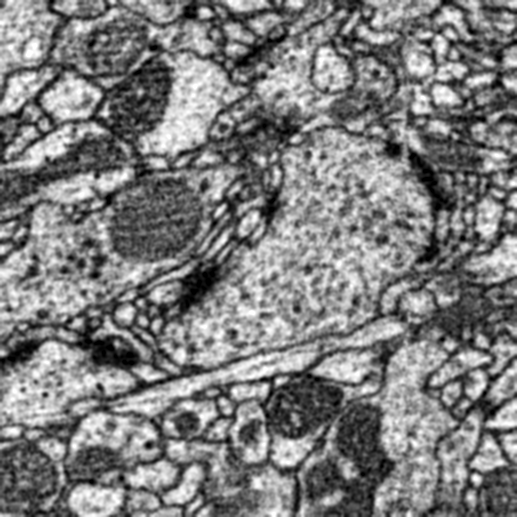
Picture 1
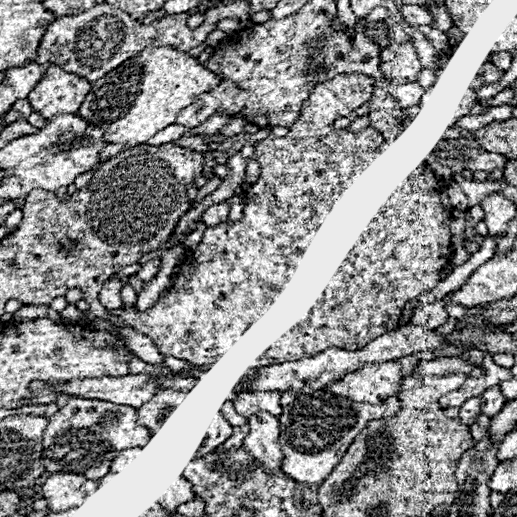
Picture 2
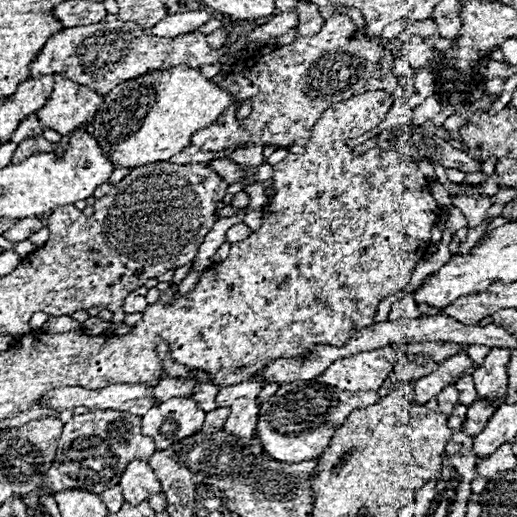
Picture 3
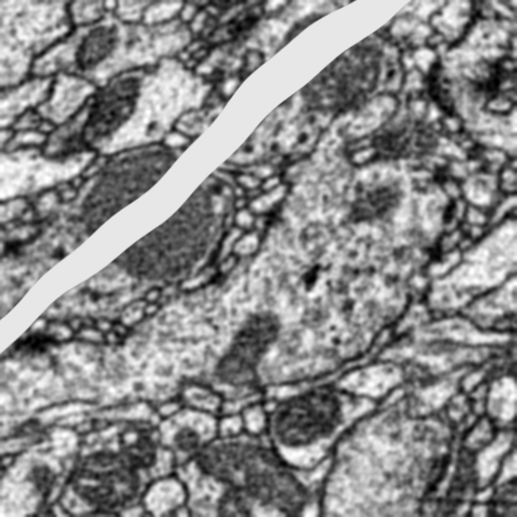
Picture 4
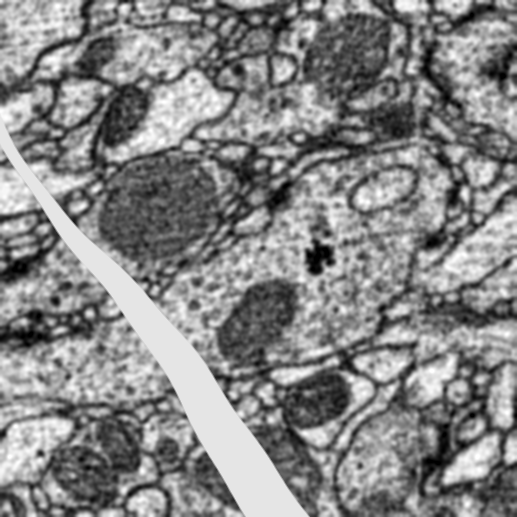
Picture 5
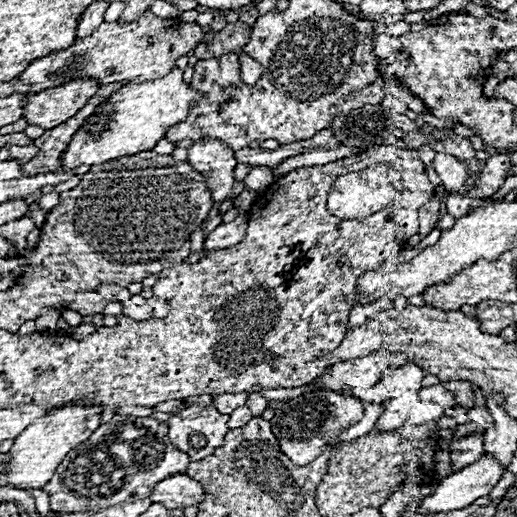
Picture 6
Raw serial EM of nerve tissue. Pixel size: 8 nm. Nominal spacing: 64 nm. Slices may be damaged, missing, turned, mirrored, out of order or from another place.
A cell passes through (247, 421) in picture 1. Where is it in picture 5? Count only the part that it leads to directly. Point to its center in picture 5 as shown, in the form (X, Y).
(266, 391)

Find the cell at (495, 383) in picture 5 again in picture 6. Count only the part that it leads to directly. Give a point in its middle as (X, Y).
(500, 443)

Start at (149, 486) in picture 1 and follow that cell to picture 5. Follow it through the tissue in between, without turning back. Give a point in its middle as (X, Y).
(150, 503)

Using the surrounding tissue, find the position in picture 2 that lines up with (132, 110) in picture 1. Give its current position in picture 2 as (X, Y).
(113, 99)

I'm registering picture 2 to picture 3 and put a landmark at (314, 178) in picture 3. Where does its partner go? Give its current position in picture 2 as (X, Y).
(295, 164)

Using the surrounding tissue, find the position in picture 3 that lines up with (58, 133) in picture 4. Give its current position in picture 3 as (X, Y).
(65, 145)

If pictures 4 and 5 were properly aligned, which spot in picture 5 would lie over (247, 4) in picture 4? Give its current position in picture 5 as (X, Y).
(277, 11)

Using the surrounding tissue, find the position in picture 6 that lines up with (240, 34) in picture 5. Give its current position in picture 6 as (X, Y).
(215, 30)

